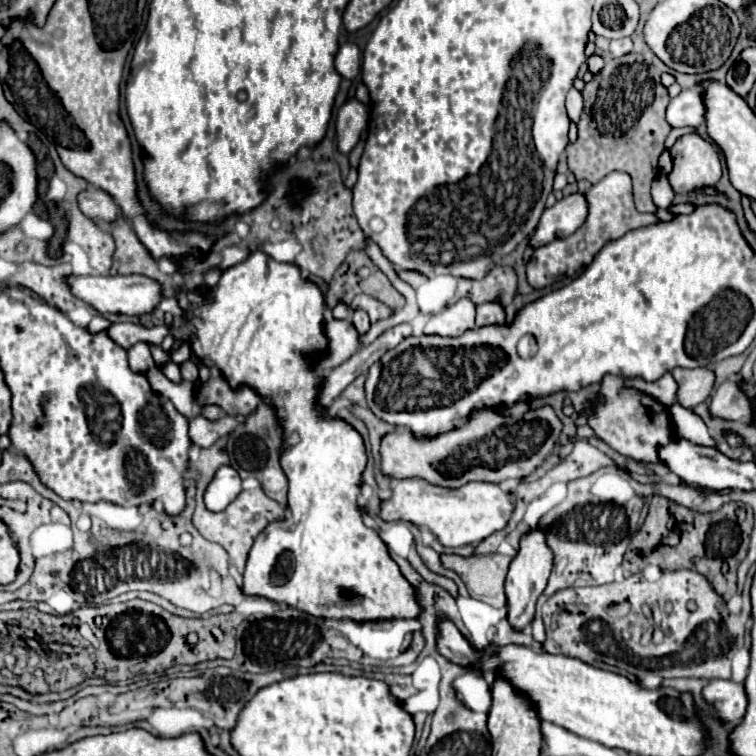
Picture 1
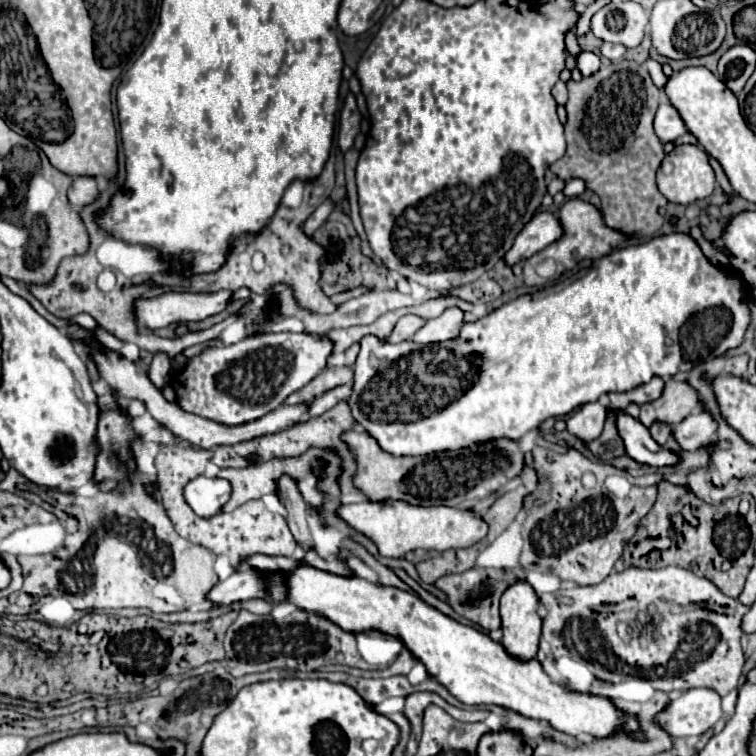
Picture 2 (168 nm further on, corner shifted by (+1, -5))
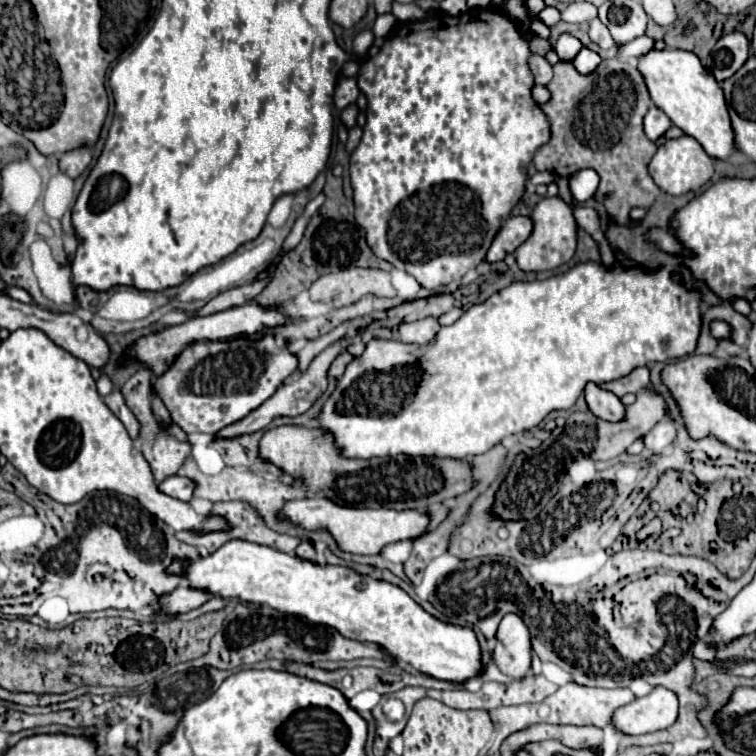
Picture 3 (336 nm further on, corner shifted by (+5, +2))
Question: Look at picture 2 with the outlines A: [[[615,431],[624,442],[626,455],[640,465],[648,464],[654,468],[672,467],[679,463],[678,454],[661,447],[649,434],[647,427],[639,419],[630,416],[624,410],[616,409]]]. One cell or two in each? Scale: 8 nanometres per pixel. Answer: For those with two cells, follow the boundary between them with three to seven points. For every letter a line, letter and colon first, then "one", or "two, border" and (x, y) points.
A: one

